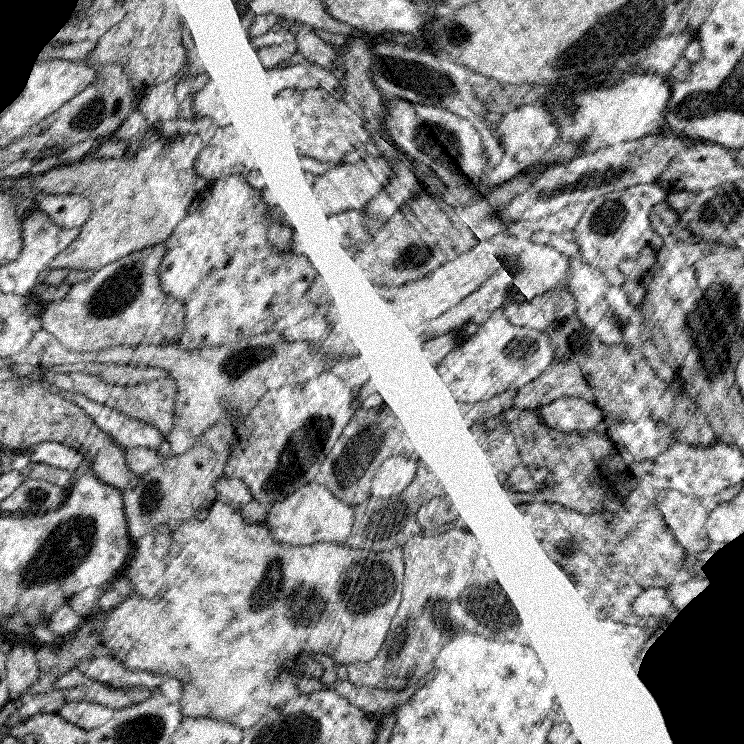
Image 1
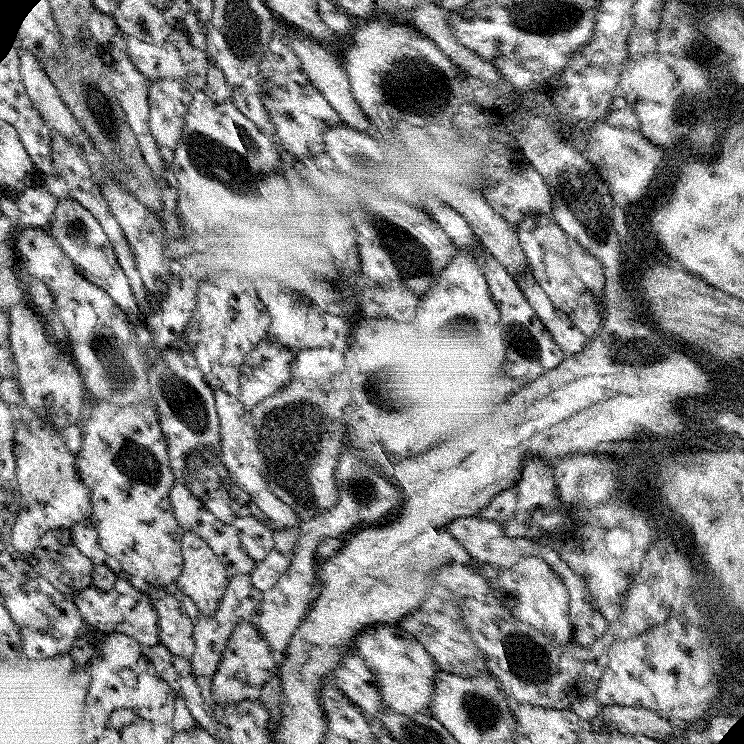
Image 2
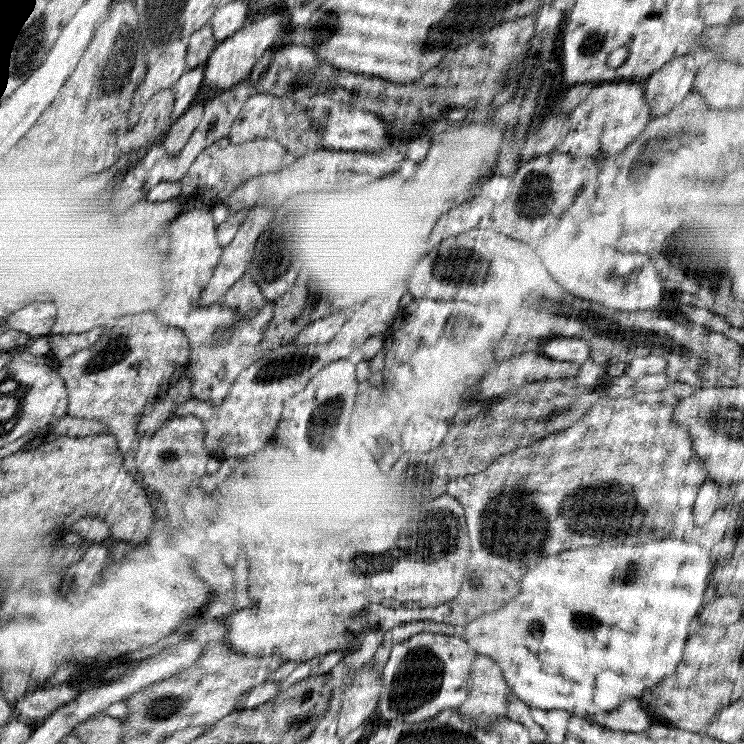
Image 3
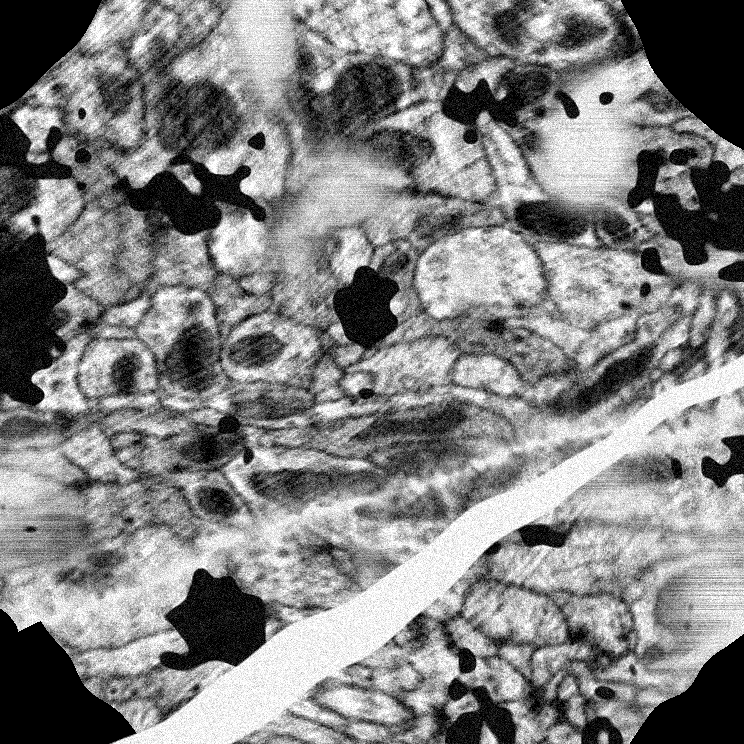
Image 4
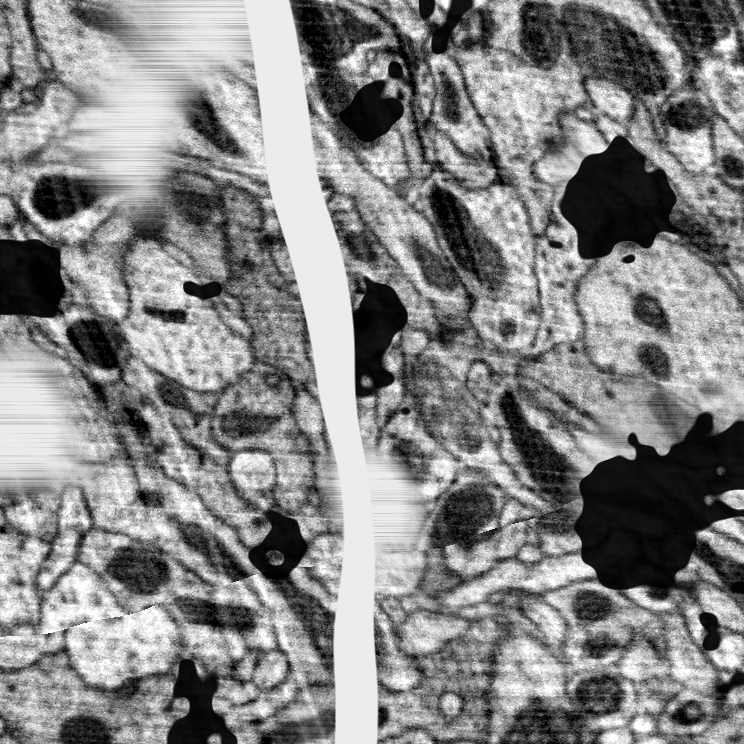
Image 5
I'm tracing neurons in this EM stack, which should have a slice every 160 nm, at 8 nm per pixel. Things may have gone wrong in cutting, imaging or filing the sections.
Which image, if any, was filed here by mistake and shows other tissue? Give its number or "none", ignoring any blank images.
2

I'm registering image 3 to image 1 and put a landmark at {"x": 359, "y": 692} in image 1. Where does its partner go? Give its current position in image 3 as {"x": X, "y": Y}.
{"x": 456, "y": 621}

